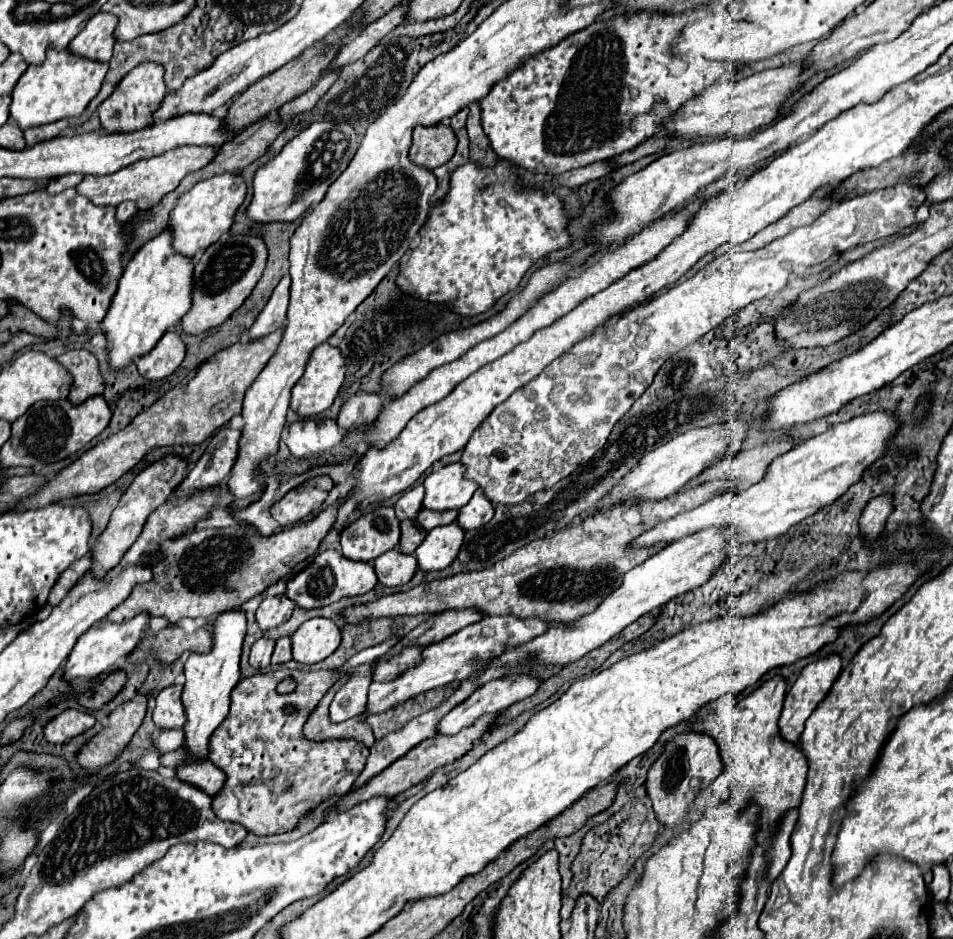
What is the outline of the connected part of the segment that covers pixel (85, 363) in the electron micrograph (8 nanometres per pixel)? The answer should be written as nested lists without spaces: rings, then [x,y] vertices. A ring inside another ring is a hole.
[[[67,350],[57,360],[73,374],[73,386],[71,386],[71,392],[69,392],[69,400],[73,404],[81,404],[91,396],[103,394],[105,380],[99,372],[99,362],[91,352],[87,352],[87,350]]]

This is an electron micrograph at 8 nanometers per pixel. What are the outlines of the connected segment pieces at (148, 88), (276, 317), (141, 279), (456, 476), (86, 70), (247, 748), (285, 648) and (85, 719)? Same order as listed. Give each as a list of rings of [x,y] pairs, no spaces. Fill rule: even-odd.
[[[139,64],[137,68],[133,68],[133,72],[129,72],[125,76],[125,80],[121,80],[121,84],[109,96],[109,100],[105,100],[105,104],[101,104],[101,108],[97,110],[97,114],[101,118],[101,126],[107,134],[137,132],[137,130],[143,130],[143,128],[155,124],[153,112],[161,106],[161,102],[165,98],[163,72],[165,70],[161,68],[161,64]]]
[[[283,276],[281,282],[277,284],[277,288],[273,290],[267,306],[261,310],[255,324],[251,326],[251,330],[249,330],[251,340],[257,340],[273,330],[283,328],[285,312],[287,312],[287,304],[289,304],[289,286],[291,286],[291,278]]]
[[[165,228],[139,248],[123,270],[117,294],[105,316],[103,330],[109,342],[111,368],[121,370],[133,358],[153,350],[159,338],[173,328],[191,308],[193,258],[173,250],[173,234]]]
[[[461,462],[447,464],[433,470],[425,478],[425,500],[423,506],[429,510],[459,510],[463,508],[479,486],[465,478],[465,466]]]
[[[47,48],[47,58],[43,64],[33,64],[27,68],[27,72],[19,78],[15,84],[15,90],[11,94],[11,118],[23,128],[33,128],[41,124],[51,124],[61,118],[77,118],[81,112],[85,112],[89,100],[97,96],[103,78],[107,74],[109,64],[89,60],[83,56],[75,56],[67,48]]]
[[[280,669],[280,671],[267,672],[267,674],[255,674],[249,678],[239,680],[239,684],[231,692],[231,708],[229,716],[223,720],[223,724],[217,728],[217,732],[211,738],[209,746],[209,760],[225,772],[227,780],[223,788],[213,796],[213,810],[221,820],[243,824],[249,832],[257,836],[271,836],[271,834],[283,834],[293,830],[303,816],[307,816],[313,808],[317,808],[321,802],[333,796],[345,796],[355,776],[361,774],[369,748],[357,740],[323,740],[313,742],[305,738],[303,726],[309,718],[309,714],[317,708],[321,698],[329,692],[329,688],[341,678],[337,670],[317,670],[317,672],[303,672],[303,670]],[[291,677],[297,680],[297,690],[291,694],[277,694],[276,686],[284,678]],[[287,704],[295,704],[297,712],[287,714],[283,708]]]
[[[279,638],[271,664],[283,664],[291,660],[291,638]]]
[[[67,708],[55,720],[45,726],[45,738],[53,744],[65,744],[69,738],[75,738],[95,726],[95,718],[87,712]]]

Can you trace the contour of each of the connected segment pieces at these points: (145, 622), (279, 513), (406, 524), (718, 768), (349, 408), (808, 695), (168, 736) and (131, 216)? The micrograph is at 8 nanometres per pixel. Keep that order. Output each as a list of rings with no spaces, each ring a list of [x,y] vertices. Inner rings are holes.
[[[145,614],[135,616],[133,620],[125,622],[125,624],[113,624],[109,620],[105,620],[105,624],[93,624],[89,632],[85,632],[81,636],[81,640],[77,640],[73,652],[69,654],[65,668],[63,668],[63,680],[65,682],[73,682],[77,678],[85,678],[91,680],[95,676],[99,676],[101,672],[105,672],[107,668],[125,662],[127,654],[137,646],[137,642],[143,636],[143,630],[149,628],[149,618]]]
[[[329,476],[311,478],[303,486],[287,492],[279,502],[275,502],[271,506],[271,514],[281,526],[301,522],[307,514],[311,514],[325,502],[331,488],[333,482],[329,480]]]
[[[403,520],[401,522],[401,542],[399,542],[399,550],[403,554],[413,554],[417,550],[417,546],[423,542],[425,536],[427,536],[425,528],[421,528],[415,520]]]
[[[693,732],[677,736],[673,742],[665,746],[665,752],[659,756],[659,760],[651,766],[647,774],[645,788],[647,788],[647,796],[653,802],[655,818],[667,828],[679,826],[687,818],[689,806],[693,804],[695,796],[703,788],[707,788],[721,772],[723,772],[723,762],[713,738]]]
[[[355,392],[353,396],[349,396],[343,402],[343,406],[339,410],[337,424],[345,432],[349,432],[353,426],[371,424],[377,418],[381,406],[383,406],[383,402],[381,402],[379,394],[375,394],[375,392]]]
[[[831,654],[825,660],[813,662],[809,666],[805,666],[801,670],[801,674],[797,676],[797,680],[793,682],[793,686],[789,688],[787,696],[785,696],[785,704],[783,704],[783,712],[779,718],[779,734],[791,742],[791,744],[799,744],[799,736],[803,732],[803,724],[805,720],[811,716],[811,712],[817,708],[817,704],[829,694],[833,682],[837,680],[837,676],[841,674],[841,658],[837,654]]]
[[[159,730],[157,734],[153,734],[153,746],[165,754],[165,752],[173,752],[183,744],[183,730]]]
[[[121,202],[119,206],[117,206],[117,220],[121,220],[121,222],[133,222],[135,218],[139,216],[139,208],[137,208],[137,204],[133,204],[133,202]]]

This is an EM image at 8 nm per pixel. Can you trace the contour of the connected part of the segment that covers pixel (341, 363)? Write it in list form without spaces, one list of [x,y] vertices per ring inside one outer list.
[[[327,342],[317,346],[309,356],[303,376],[291,390],[291,402],[289,402],[291,410],[297,412],[301,418],[309,418],[309,416],[315,416],[315,414],[327,410],[333,404],[333,400],[343,384],[343,376],[345,376],[345,360],[341,356],[341,350],[329,346]]]

